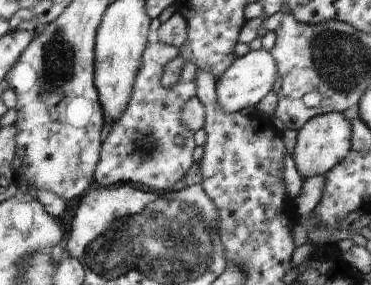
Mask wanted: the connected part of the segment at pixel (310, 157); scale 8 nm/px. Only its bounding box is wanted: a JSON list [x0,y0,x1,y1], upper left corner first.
[294,112,353,179]

